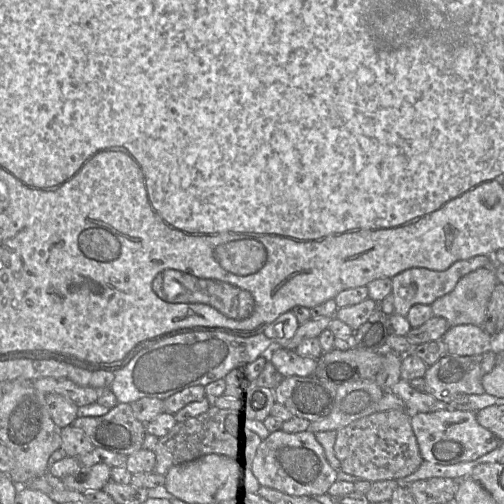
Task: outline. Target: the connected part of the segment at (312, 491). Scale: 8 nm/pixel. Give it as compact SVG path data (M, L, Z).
M281 430L269 434L262 460L258 466L266 487L277 489L289 495L323 495L337 481L355 482L357 478L333 469L328 463L324 449L316 434L307 430L286 433Z

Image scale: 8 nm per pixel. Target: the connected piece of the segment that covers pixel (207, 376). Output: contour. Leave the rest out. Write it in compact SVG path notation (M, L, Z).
M182 328L168 332L169 337L162 339L133 357L125 366L114 371L114 378L109 389L115 395L118 403L132 403L140 398L157 398L165 400L168 397L192 386L206 386L217 380L224 379L228 374L242 371L249 365L258 362L268 350L276 347L265 334L253 336L237 336L229 331L219 329L189 329Z

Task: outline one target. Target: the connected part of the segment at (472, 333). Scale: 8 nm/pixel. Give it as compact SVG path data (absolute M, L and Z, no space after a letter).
M473 324L451 326L442 341L450 355L472 356L491 350L491 335Z

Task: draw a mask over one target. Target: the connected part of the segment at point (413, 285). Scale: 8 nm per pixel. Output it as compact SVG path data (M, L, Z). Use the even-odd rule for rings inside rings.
M478 255L466 260L459 260L444 271L435 271L422 267L404 270L391 278L394 313L406 317L410 308L415 304L431 305L436 299L450 293L462 277L479 268L489 267L492 261L492 256Z

